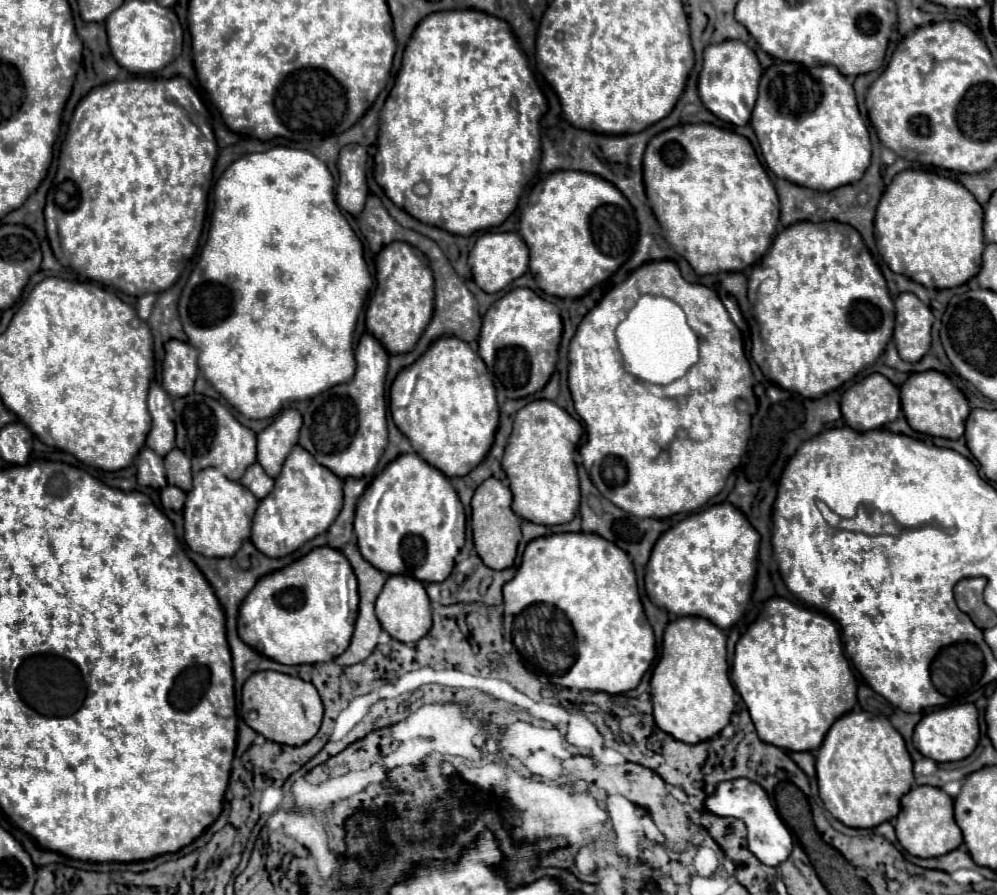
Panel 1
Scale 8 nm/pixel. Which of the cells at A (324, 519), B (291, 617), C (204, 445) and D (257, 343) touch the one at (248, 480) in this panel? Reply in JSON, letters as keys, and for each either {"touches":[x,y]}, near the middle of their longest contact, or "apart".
{"A":{"touches":[270,491]},"B":"apart","C":{"touches":[246,469]},"D":"apart"}

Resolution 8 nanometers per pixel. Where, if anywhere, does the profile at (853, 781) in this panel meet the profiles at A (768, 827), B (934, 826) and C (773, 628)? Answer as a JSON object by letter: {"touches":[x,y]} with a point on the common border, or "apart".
{"A":"apart","B":{"touches":[899,803]},"C":{"touches":[832,726]}}

